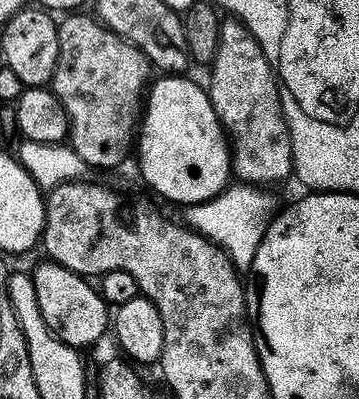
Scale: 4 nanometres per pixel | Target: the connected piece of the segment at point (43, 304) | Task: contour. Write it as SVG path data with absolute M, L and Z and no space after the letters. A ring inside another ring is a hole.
M42 260L31 270L31 277L35 284L35 300L39 300L39 312L43 312L43 320L52 328L53 335L63 339L68 346L93 346L104 336L105 329L110 329L110 307L101 297L98 287L89 283L92 281L88 277L48 260ZM61 326L77 326L77 334L65 335Z

